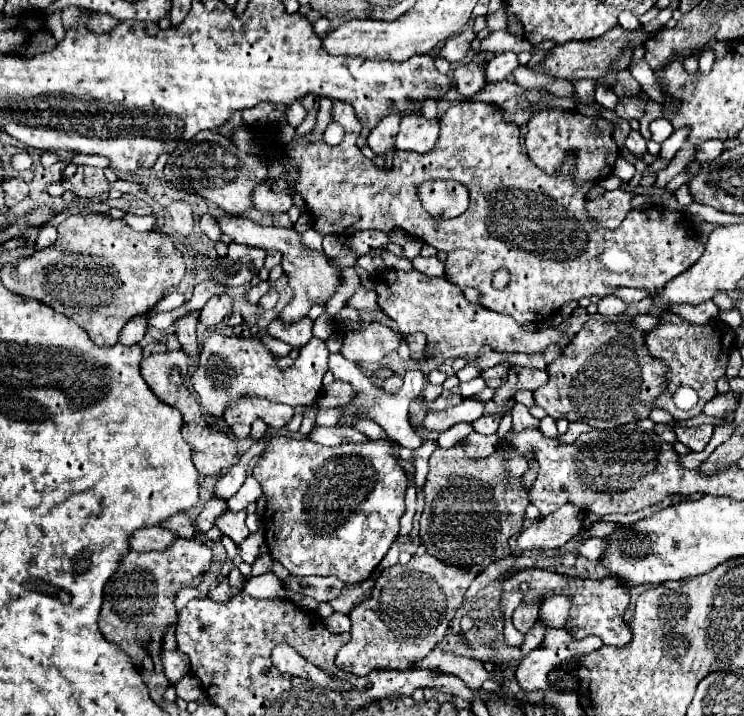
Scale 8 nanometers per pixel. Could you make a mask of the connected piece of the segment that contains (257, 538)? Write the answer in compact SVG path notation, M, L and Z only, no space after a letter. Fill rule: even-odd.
M256 532L256 534L250 534L244 544L238 544L238 550L240 550L240 558L246 562L246 564L254 564L256 560L256 554L258 554L258 548L260 544L264 542L264 536L262 532Z

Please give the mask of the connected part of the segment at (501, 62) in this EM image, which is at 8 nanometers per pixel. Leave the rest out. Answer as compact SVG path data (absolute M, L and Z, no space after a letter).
M502 52L502 54L498 54L494 60L488 62L488 66L486 66L486 82L488 82L488 84L502 82L502 80L506 80L518 66L520 66L520 64L518 64L516 54L512 54L512 52Z

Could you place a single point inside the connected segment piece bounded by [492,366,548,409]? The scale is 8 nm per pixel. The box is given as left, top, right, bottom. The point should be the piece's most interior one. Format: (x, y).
(519, 378)

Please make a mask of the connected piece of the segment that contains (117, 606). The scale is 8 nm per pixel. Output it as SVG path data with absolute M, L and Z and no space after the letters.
M178 538L170 548L162 552L128 552L120 558L118 570L104 586L104 604L98 618L100 632L104 638L120 646L134 668L142 676L144 684L150 690L152 700L162 700L162 694L168 688L168 678L164 676L164 666L160 660L162 638L170 626L178 622L178 610L174 600L178 590L196 588L212 562L212 552L204 542L192 538Z

